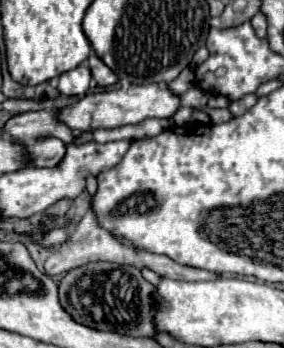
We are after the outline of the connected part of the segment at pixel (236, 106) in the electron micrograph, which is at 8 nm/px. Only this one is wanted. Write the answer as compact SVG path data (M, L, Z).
M250 93L250 95L244 95L242 99L238 99L238 101L232 101L230 105L228 105L228 111L234 115L234 117L238 117L238 115L242 115L242 113L246 113L254 103L258 101L258 95L256 93Z

